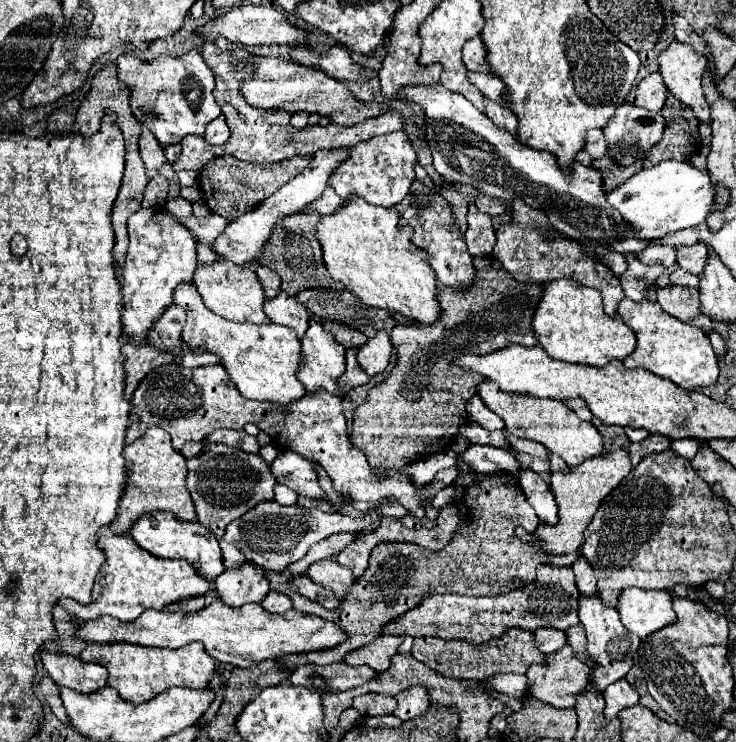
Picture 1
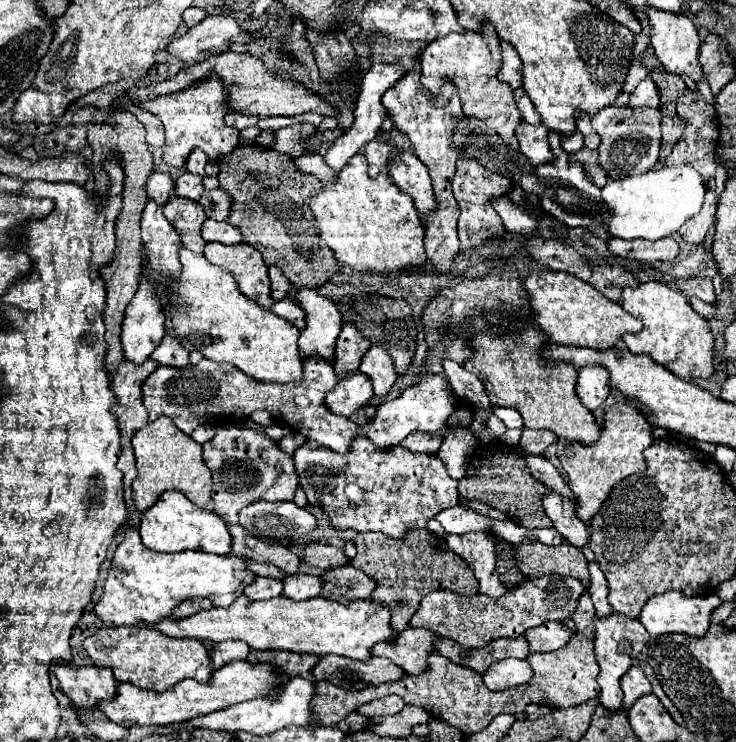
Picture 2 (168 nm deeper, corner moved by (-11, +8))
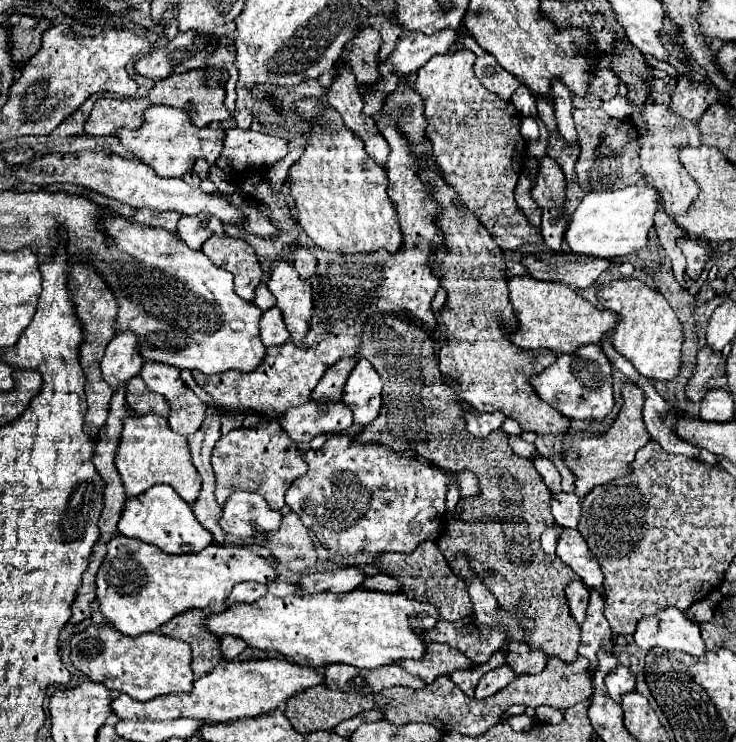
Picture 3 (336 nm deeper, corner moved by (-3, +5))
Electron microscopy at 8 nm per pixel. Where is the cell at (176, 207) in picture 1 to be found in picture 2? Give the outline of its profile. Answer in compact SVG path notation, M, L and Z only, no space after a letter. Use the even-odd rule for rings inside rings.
M184 172L184 174L176 180L176 194L178 194L178 196L186 196L186 198L190 198L190 200L198 200L202 192L204 192L202 178L196 176L196 174Z

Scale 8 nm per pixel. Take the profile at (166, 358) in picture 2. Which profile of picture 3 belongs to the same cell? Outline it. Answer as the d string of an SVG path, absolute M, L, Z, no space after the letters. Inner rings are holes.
M144 363L140 377L146 381L148 389L160 393L170 403L170 429L178 435L192 435L198 431L206 417L206 405L184 387L180 379L180 369L168 363Z

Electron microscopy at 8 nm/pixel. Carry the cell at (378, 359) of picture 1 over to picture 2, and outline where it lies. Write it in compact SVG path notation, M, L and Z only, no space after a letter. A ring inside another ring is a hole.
M372 346L366 352L366 356L360 364L360 372L370 378L374 396L378 400L382 400L388 394L388 390L392 388L392 384L396 380L396 370L392 368L392 360L390 360L388 352L384 352L382 348L376 348L376 346Z

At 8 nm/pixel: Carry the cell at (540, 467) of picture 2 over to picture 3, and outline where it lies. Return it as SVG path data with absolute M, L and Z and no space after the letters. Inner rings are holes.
M560 491L558 495L552 495L552 515L556 523L562 527L574 527L580 521L580 499L574 493L564 493Z

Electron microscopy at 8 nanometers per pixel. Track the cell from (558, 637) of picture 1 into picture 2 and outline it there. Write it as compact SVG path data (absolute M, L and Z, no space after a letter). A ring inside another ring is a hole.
M540 624L536 628L528 628L528 632L524 632L524 638L528 640L528 648L530 654L534 652L554 652L558 648L562 648L572 636L572 630L564 624Z

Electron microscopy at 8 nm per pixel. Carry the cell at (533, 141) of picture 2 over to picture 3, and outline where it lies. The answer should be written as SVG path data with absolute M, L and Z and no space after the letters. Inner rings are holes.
M548 155L538 157L538 173L534 175L532 199L542 209L542 237L546 247L554 253L562 253L562 235L566 229L566 219L562 217L566 201L566 177L556 161Z

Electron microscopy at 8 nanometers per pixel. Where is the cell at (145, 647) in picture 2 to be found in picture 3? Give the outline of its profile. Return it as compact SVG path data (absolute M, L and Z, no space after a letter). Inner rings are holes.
M90 625L82 633L76 633L70 641L70 659L78 671L88 675L88 679L104 683L108 689L122 691L130 695L136 701L148 701L158 695L168 695L168 693L178 693L178 691L192 691L194 675L190 669L192 663L192 651L188 643L166 637L162 633L144 633L140 637L126 637L120 631L116 631L110 625Z

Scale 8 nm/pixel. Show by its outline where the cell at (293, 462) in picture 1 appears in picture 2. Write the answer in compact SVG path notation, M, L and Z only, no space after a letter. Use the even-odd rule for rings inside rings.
M356 436L350 444L350 452L346 456L326 448L326 446L320 446L318 442L314 440L308 440L304 446L300 446L296 452L294 452L294 466L296 466L296 474L298 474L298 480L300 480L300 486L304 488L306 492L306 498L308 498L308 504L312 506L322 506L322 510L326 512L328 520L330 520L330 528L334 530L356 530L356 532L382 532L384 536L388 538L404 538L406 532L410 530L420 530L420 528L426 528L426 522L432 520L440 510L446 510L446 508L452 508L458 504L458 482L452 480L442 464L442 460L436 456L436 454L414 454L410 452L408 448L404 446L390 446L390 448L382 448L382 446L376 446L372 444L366 436Z

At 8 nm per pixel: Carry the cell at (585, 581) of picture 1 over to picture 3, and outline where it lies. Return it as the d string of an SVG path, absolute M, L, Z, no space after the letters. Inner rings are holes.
M590 589L590 603L586 611L586 619L582 623L582 641L578 653L590 659L590 671L596 667L596 653L602 647L612 647L612 629L604 617L604 599L596 589Z

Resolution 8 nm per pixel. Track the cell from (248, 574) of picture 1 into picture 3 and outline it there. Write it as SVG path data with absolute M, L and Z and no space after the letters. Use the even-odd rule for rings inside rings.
M238 583L234 587L234 591L230 593L230 597L226 599L226 605L244 603L244 601L258 601L266 593L268 593L268 587L266 585L258 585L258 583Z

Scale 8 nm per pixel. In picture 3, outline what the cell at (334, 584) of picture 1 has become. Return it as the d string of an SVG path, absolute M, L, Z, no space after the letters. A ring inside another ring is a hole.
M290 511L276 533L258 535L252 543L268 547L278 563L294 573L304 573L304 567L316 565L316 547L300 517Z

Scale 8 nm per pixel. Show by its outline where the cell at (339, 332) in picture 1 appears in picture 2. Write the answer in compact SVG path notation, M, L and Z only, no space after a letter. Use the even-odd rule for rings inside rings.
M344 324L336 340L336 352L332 358L332 366L338 380L358 370L360 360L368 352L368 348L370 348L370 340L364 340L364 336L360 336L360 332L352 328L352 324Z

